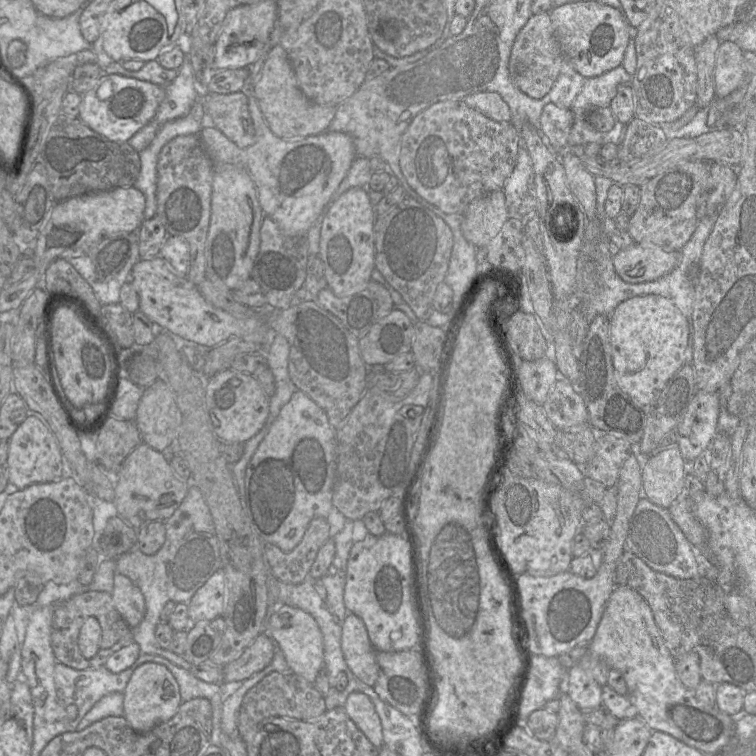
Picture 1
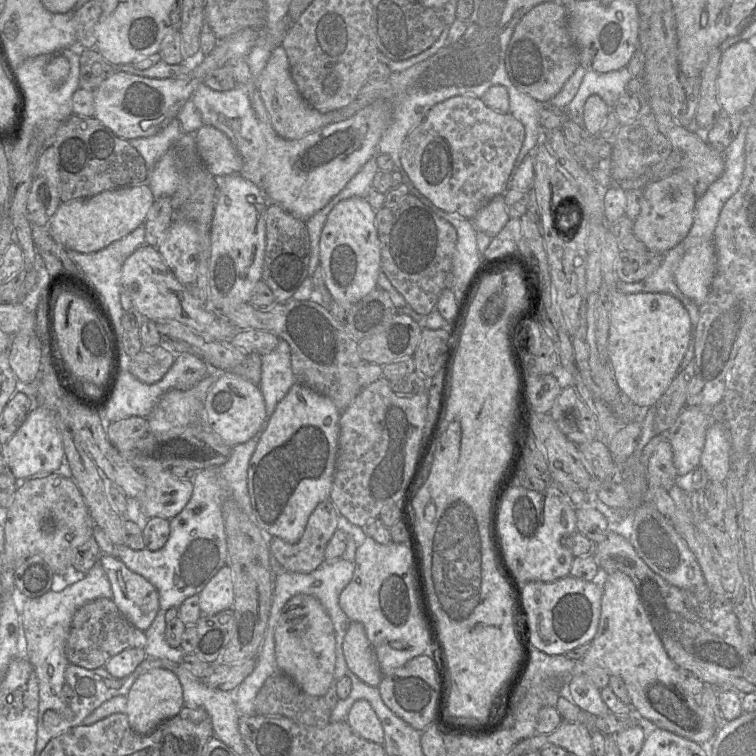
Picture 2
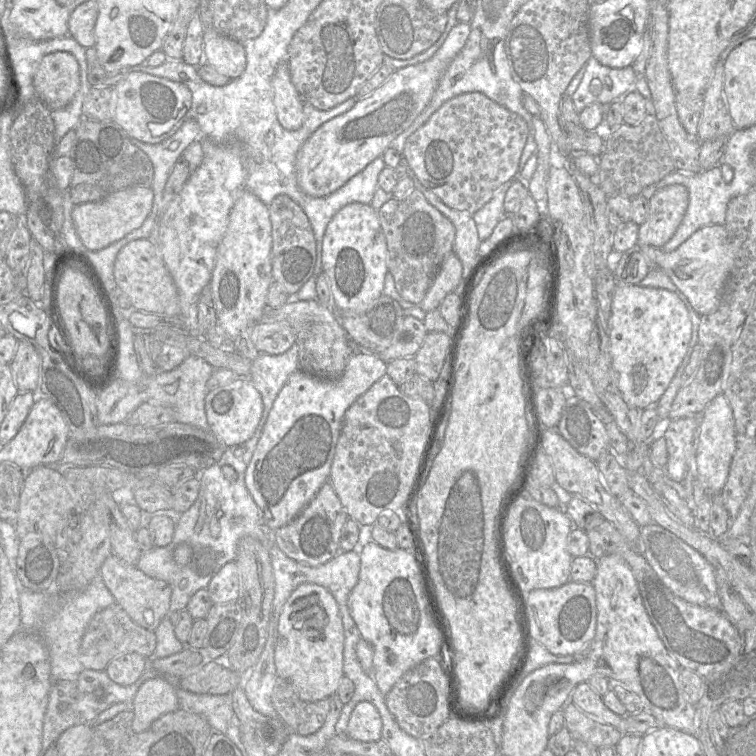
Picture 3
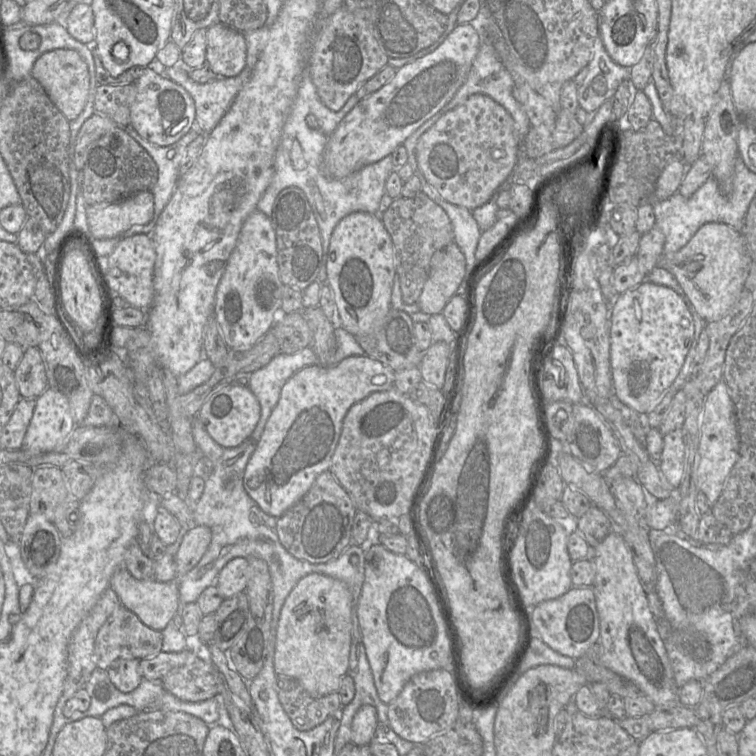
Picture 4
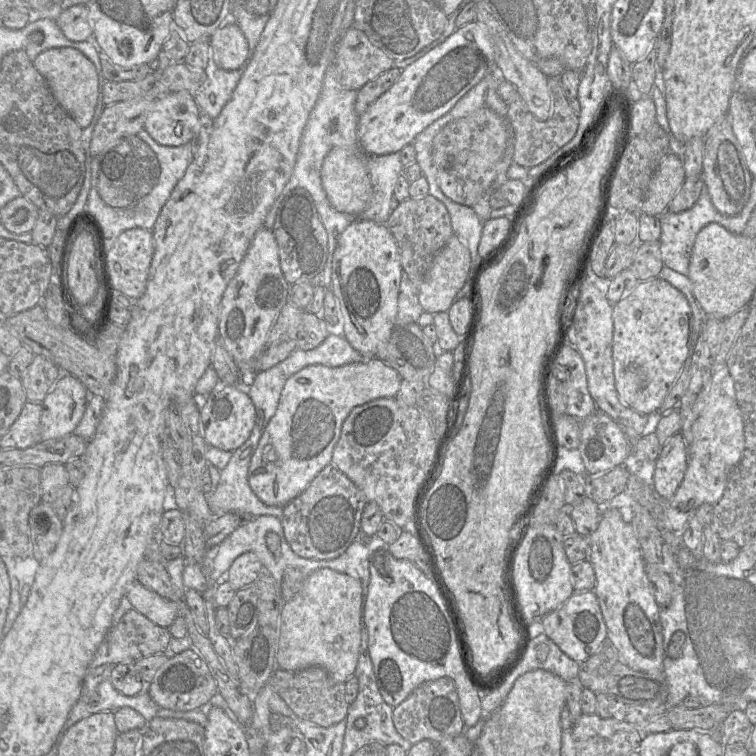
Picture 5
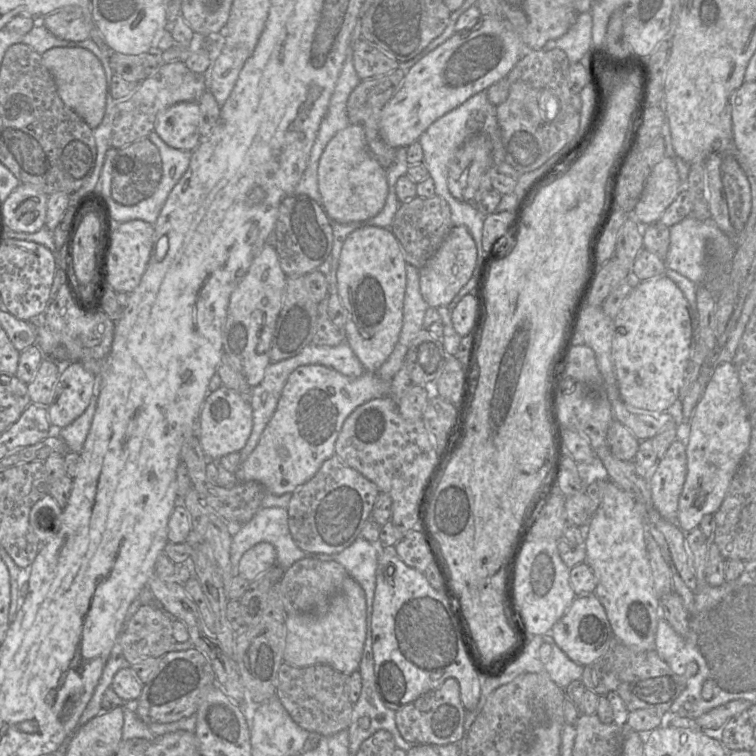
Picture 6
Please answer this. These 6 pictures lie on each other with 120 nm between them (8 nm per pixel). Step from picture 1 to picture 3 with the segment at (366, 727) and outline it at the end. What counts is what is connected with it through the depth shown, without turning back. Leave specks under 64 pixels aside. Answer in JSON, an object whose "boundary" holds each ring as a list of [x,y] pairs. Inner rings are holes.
{"boundary":[[[368,701],[359,702],[351,713],[347,735],[358,741],[372,742],[382,738],[383,723],[378,709]]]}

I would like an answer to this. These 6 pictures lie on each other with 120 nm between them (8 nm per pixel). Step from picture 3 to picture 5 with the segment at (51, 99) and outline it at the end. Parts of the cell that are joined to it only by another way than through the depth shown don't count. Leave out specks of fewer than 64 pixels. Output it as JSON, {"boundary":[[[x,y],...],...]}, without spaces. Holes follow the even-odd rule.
{"boundary":[[[56,47],[41,52],[35,58],[33,64],[37,71],[46,80],[54,98],[59,103],[59,105],[74,119],[74,121],[82,129],[88,127],[94,116],[99,92],[99,79],[93,62],[76,48]]]}

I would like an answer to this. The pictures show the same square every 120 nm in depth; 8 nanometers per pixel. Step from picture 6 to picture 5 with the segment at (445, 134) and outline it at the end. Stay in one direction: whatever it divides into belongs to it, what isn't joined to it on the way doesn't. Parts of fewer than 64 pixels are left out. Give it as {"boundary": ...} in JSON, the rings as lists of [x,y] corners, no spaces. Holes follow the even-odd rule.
{"boundary":[[[445,114],[417,135],[413,141],[413,146],[416,150],[416,162],[421,167],[423,176],[426,177],[431,193],[441,198],[444,194],[437,182],[437,170],[432,159],[432,142],[434,137],[446,126],[449,122],[458,118],[452,118],[450,114]]]}

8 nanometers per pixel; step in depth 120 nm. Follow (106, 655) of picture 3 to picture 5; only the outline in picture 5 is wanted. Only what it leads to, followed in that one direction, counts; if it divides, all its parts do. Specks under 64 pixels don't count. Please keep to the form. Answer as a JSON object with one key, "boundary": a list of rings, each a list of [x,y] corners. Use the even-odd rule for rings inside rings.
{"boundary":[[[132,608],[121,618],[118,623],[113,624],[106,636],[108,642],[108,661],[116,666],[118,664],[135,663],[136,661],[153,654],[168,653],[168,645],[172,636],[169,629],[160,627],[145,617],[143,614]]]}

